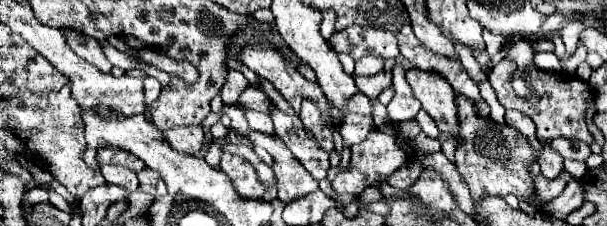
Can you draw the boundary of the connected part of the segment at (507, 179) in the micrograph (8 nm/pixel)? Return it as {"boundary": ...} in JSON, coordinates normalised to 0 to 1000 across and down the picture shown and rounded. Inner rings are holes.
{"boundary":[[[753,420],[753,473],[756,473],[763,633],[756,633],[753,650],[750,730],[766,810],[773,819],[776,872],[789,889],[799,863],[832,872],[845,854],[858,889],[888,907],[878,881],[878,810],[868,765],[868,730],[878,712],[878,659],[868,633],[868,615],[839,553],[819,553],[812,527],[792,527],[783,491],[783,456],[763,420]]]}

